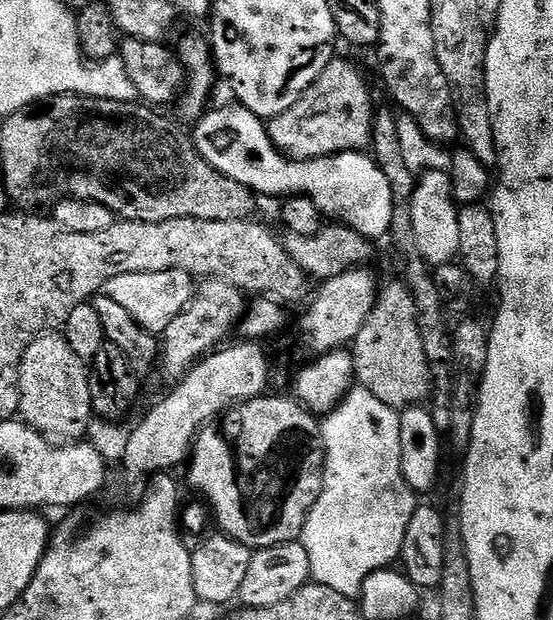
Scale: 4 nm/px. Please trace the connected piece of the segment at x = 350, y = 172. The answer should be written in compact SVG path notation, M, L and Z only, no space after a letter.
M218 108L207 111L193 125L194 150L215 171L240 182L240 186L262 196L311 200L327 221L359 232L371 242L385 237L392 222L392 186L365 151L341 152L315 160L292 160L282 155L270 140L267 125L247 108Z

